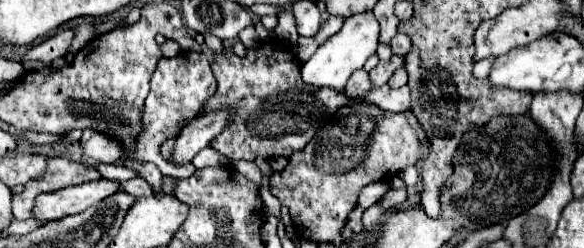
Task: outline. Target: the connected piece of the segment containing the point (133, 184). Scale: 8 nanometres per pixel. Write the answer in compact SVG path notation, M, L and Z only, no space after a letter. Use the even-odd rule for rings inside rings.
M135 177L135 179L121 182L119 190L127 191L127 193L131 193L135 197L149 197L151 195L149 183L145 179L141 179L141 177Z

